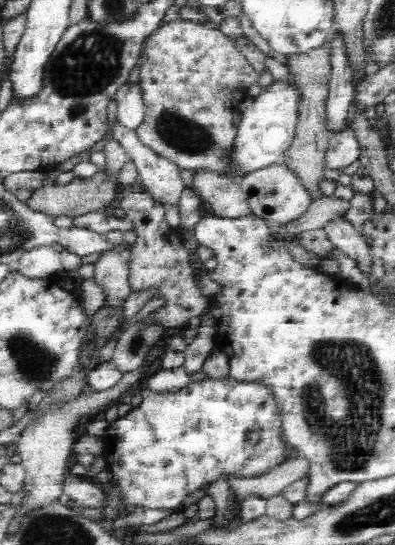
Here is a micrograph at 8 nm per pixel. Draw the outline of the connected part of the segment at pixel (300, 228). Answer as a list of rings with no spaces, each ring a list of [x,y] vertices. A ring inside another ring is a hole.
[[[318,196],[308,206],[308,210],[304,212],[304,216],[289,224],[281,225],[276,234],[268,232],[264,241],[272,238],[272,241],[277,242],[277,244],[298,242],[300,234],[312,230],[324,229],[328,222],[332,221],[338,215],[346,214],[349,208],[351,208],[350,201],[342,200],[335,196]]]

